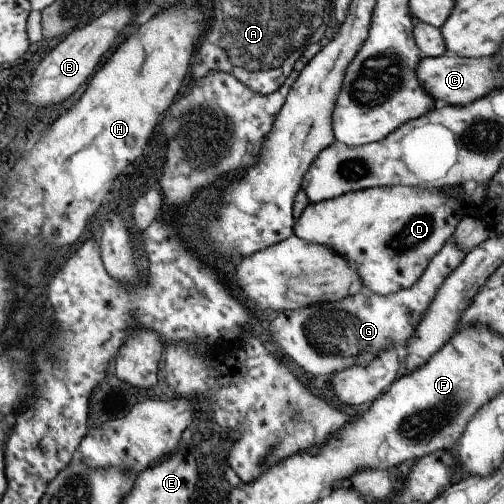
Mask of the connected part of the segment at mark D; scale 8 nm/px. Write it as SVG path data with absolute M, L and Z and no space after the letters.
M405 186L371 187L309 203L295 219L293 235L305 242L327 246L347 262L353 262L361 286L369 289L373 295L389 296L413 286L427 268L429 260L433 259L445 242L453 239L455 226L463 216L459 210L461 205L462 202L451 200L449 194L443 194L440 190Z

